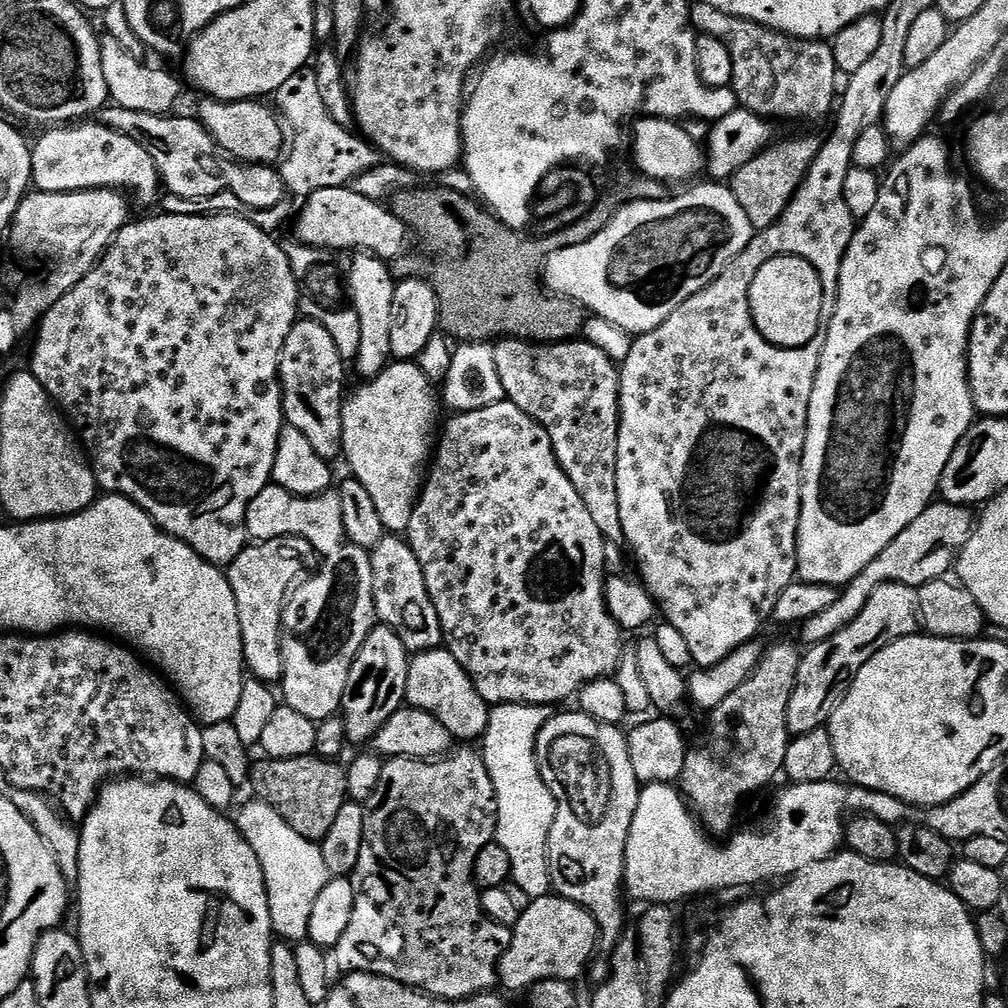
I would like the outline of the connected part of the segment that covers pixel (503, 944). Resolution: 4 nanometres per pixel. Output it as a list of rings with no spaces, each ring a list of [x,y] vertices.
[[[460,746],[443,758],[430,760],[394,756],[383,761],[384,769],[378,782],[378,790],[374,790],[374,794],[366,802],[362,854],[358,854],[358,866],[350,877],[354,886],[354,914],[350,914],[350,926],[346,926],[342,938],[338,938],[336,947],[330,952],[330,960],[337,973],[369,972],[375,976],[385,976],[399,984],[407,984],[410,988],[427,992],[429,996],[436,996],[439,1000],[465,1000],[471,996],[479,996],[481,992],[491,992],[497,987],[500,960],[512,941],[512,929],[488,919],[480,901],[481,889],[476,887],[474,879],[474,864],[478,862],[478,854],[482,854],[482,846],[493,843],[496,839],[498,802],[484,757],[477,749],[475,752],[472,748],[475,747]]]

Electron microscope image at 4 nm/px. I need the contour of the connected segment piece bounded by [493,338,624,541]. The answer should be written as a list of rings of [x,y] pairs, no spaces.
[[[507,338],[499,341],[493,347],[494,360],[497,363],[498,375],[502,380],[504,395],[512,401],[518,410],[522,410],[528,416],[533,416],[536,421],[550,434],[550,442],[554,446],[554,454],[570,482],[574,482],[574,490],[578,490],[578,498],[582,498],[582,503],[586,505],[586,510],[590,510],[590,518],[598,526],[598,530],[609,541],[620,540],[623,537],[622,522],[618,514],[618,490],[616,489],[616,459],[618,458],[618,426],[620,425],[620,370],[617,361],[612,360],[598,346],[588,343],[583,338],[574,340],[563,340],[561,344],[531,344],[528,340],[509,340]]]

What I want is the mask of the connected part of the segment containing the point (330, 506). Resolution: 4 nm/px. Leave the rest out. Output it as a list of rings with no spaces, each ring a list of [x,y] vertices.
[[[270,482],[250,502],[246,510],[246,526],[253,541],[263,542],[283,536],[296,536],[311,551],[313,548],[320,552],[321,557],[334,554],[346,543],[342,524],[342,502],[339,491],[336,490],[323,492],[321,496],[295,496],[290,494],[290,490],[282,490],[282,486]]]

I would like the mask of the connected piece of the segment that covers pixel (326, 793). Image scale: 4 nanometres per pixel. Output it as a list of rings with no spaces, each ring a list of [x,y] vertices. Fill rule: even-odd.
[[[315,754],[290,759],[263,757],[251,763],[248,786],[257,799],[274,806],[298,834],[319,843],[328,836],[339,811],[348,802],[348,772],[339,764]]]

